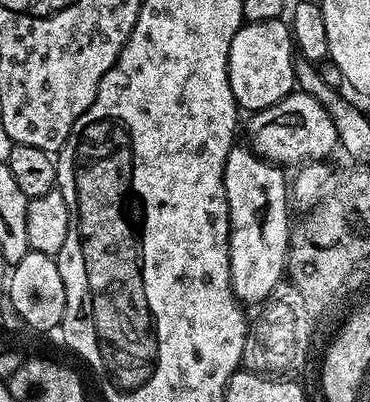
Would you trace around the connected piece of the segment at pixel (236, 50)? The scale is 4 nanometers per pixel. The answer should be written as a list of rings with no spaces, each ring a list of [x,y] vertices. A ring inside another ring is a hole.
[[[284,18],[242,22],[239,33],[235,33],[231,41],[229,54],[231,93],[238,108],[245,110],[246,107],[249,113],[256,113],[293,94],[297,81],[293,68],[294,58],[293,32]]]

